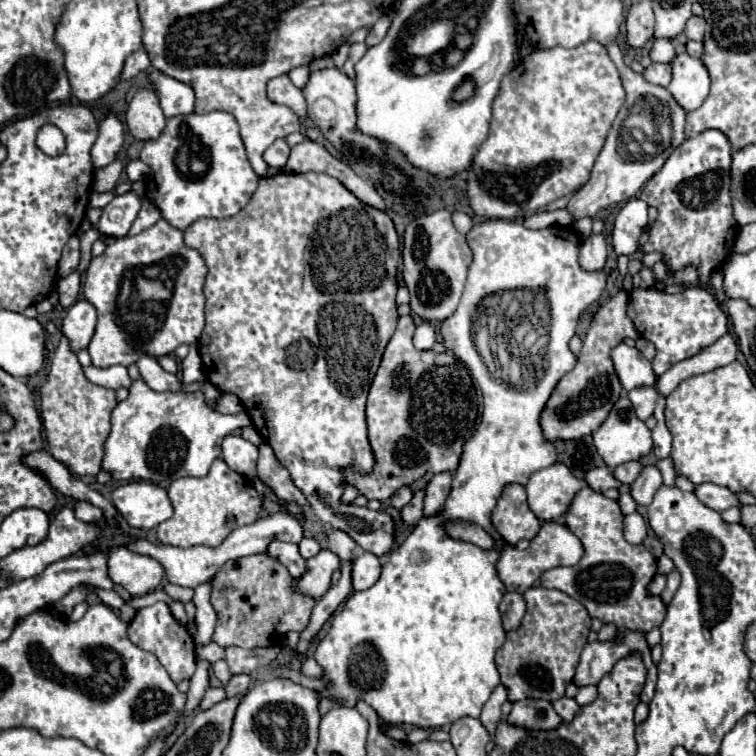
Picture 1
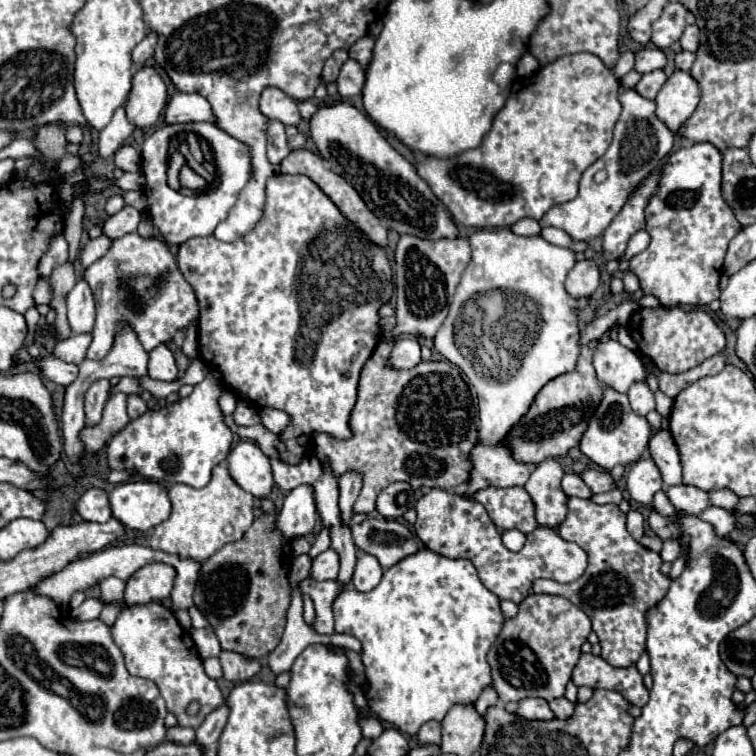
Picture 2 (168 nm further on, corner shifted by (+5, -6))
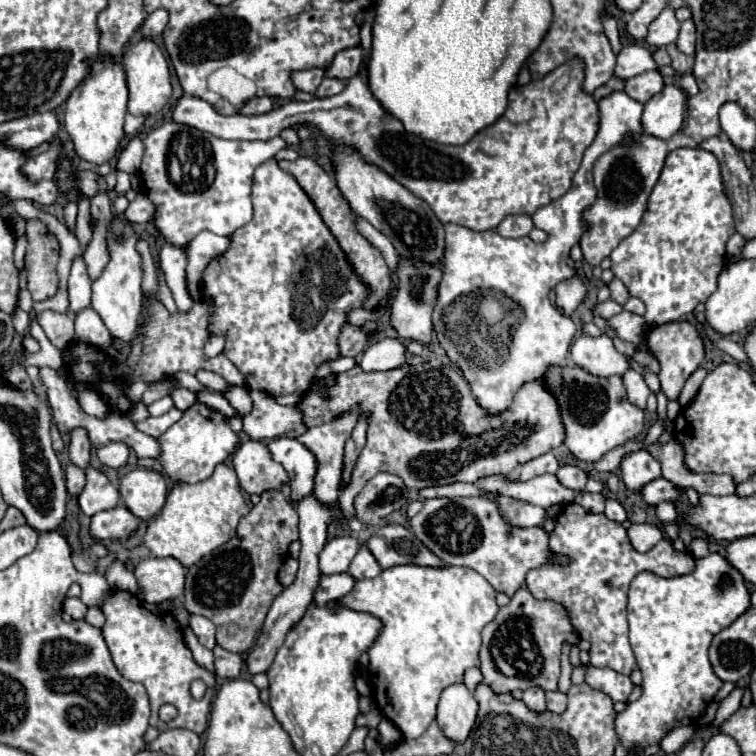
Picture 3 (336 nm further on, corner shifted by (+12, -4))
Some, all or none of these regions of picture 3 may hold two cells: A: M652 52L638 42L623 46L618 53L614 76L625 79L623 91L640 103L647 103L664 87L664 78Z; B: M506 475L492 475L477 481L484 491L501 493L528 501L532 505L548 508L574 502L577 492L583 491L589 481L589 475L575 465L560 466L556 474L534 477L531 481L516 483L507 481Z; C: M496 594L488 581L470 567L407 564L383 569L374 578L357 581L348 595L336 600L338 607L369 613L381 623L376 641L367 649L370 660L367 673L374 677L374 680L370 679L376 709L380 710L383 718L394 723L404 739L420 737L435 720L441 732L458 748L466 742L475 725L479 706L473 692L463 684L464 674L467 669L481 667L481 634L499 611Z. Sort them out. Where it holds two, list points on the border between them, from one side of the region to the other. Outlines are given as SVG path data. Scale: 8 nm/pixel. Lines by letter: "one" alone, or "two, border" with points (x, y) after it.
A: two, border (658, 70), (644, 70), (626, 80)
B: two, border (556, 474), (555, 476), (563, 484), (577, 491)
C: two, border (462, 683), (450, 684), (440, 694), (436, 706), (435, 719)

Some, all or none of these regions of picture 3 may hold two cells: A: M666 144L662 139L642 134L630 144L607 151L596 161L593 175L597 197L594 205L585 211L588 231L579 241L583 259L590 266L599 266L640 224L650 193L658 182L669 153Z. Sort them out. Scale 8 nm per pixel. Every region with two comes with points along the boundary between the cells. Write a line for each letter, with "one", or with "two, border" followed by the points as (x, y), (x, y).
A: one

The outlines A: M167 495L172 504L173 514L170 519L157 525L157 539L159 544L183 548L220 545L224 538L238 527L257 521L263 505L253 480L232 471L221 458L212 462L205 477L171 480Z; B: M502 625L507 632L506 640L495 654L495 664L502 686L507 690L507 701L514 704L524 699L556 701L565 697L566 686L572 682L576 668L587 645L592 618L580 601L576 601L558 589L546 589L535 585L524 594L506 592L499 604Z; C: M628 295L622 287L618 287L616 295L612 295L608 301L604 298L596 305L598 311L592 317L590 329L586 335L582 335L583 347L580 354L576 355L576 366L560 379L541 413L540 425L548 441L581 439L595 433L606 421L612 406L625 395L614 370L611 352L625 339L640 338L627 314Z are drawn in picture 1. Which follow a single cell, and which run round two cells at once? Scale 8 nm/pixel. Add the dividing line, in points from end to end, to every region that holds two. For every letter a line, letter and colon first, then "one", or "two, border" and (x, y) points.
A: one
B: two, border (523, 594), (525, 602), (523, 616), (519, 625), (507, 632)
C: one

